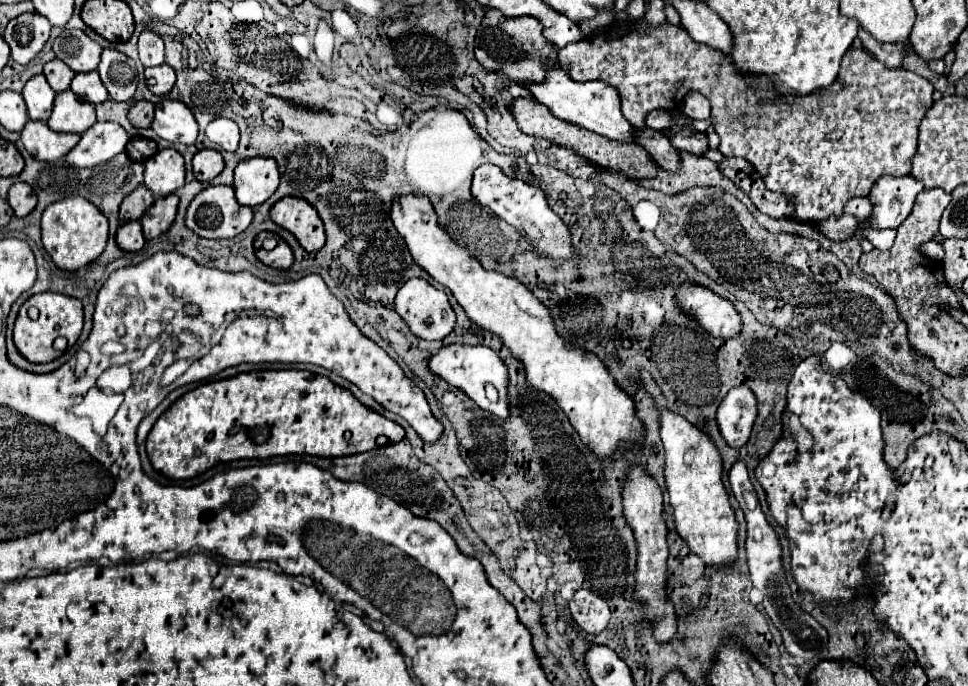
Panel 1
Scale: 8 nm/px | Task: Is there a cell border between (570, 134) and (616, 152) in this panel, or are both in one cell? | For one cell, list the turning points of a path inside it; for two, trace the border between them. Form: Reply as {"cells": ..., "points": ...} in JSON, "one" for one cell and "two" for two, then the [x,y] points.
{"cells":"one","points":[[596,157]]}

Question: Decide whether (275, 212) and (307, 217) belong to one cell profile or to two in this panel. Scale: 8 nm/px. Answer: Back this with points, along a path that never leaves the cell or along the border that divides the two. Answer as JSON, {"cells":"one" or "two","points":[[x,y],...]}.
{"cells":"one","points":[[301,206]]}

